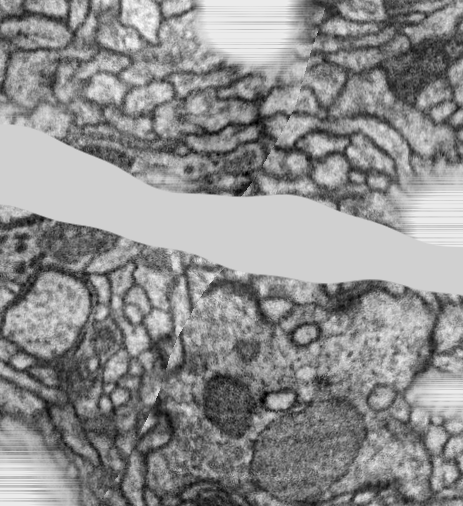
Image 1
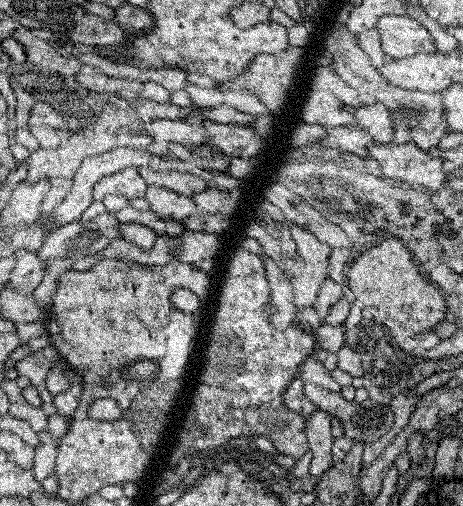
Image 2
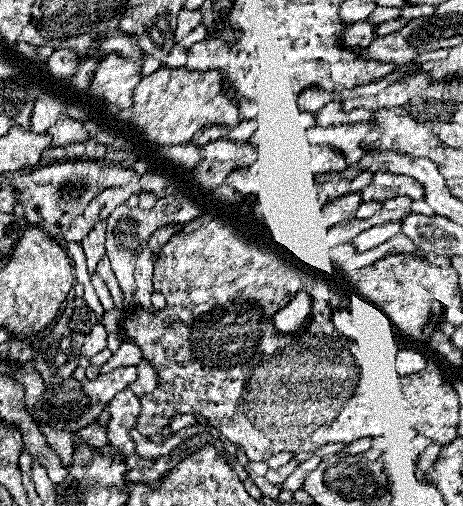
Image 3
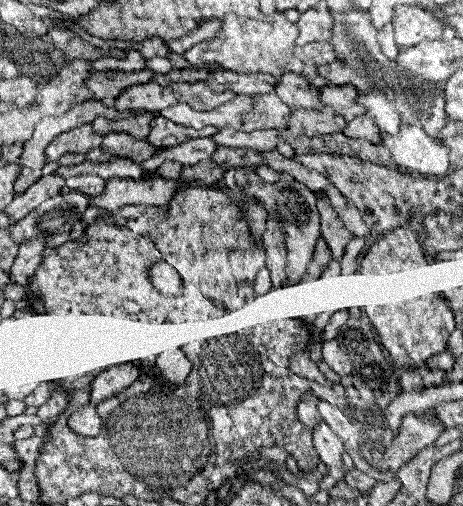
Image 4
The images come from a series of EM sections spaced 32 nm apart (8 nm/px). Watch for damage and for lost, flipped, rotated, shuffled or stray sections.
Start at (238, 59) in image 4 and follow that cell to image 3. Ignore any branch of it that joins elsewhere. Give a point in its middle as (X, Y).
(167, 107)

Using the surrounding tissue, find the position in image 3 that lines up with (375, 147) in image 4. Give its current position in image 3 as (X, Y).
(57, 149)

